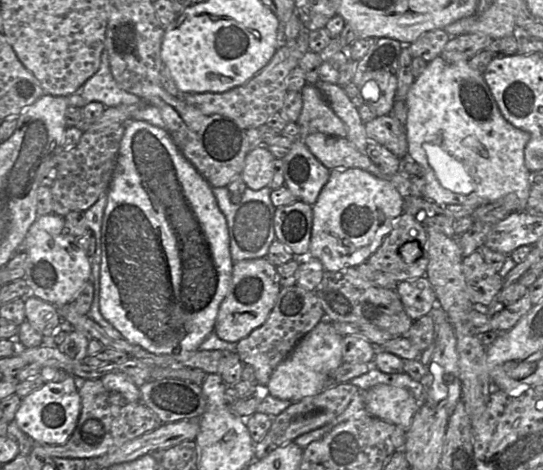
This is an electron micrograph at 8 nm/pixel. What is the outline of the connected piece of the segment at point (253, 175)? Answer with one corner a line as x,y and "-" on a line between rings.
265,145
248,152
241,172
248,188
258,191
269,186
274,175
274,160
275,157

